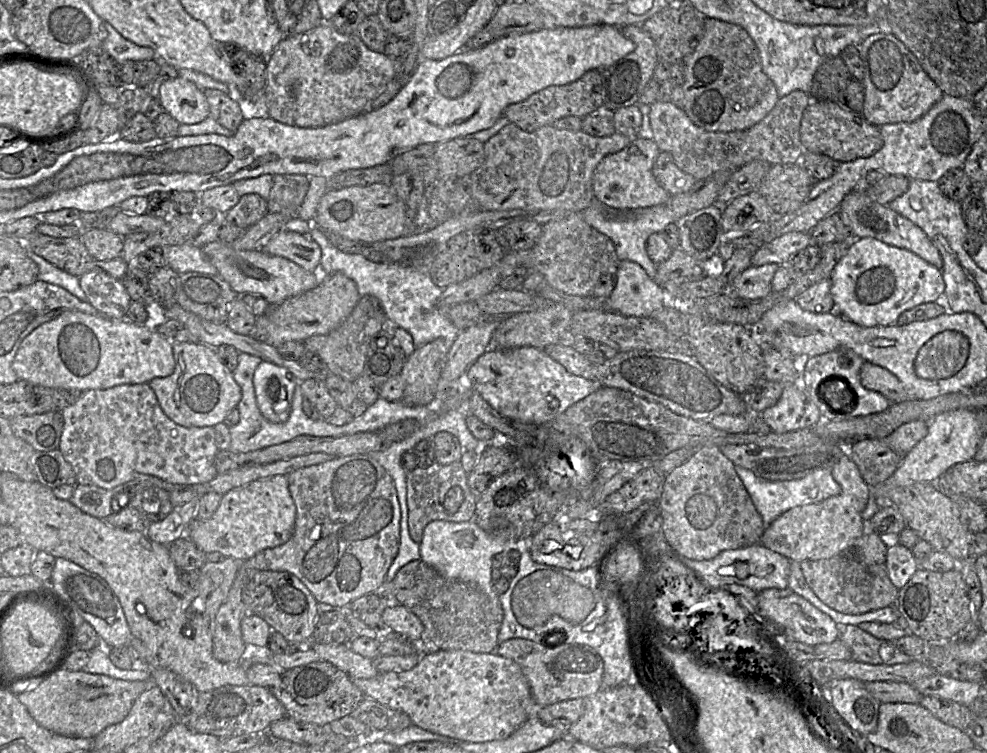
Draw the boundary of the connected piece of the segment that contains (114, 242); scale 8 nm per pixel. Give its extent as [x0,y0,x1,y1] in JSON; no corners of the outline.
[79,228,124,260]

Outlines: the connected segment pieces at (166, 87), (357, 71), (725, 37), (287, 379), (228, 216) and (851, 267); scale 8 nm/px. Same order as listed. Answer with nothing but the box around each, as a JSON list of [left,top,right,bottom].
[[159,77,210,124],[264,22,396,128],[681,18,780,132],[253,361,297,423],[225,194,268,228],[830,238,945,327]]

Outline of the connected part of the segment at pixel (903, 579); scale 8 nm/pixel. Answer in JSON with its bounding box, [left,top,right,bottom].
[885,541,918,589]

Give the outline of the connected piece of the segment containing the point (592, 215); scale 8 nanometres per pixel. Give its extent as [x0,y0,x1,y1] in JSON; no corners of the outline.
[575,198,679,279]

